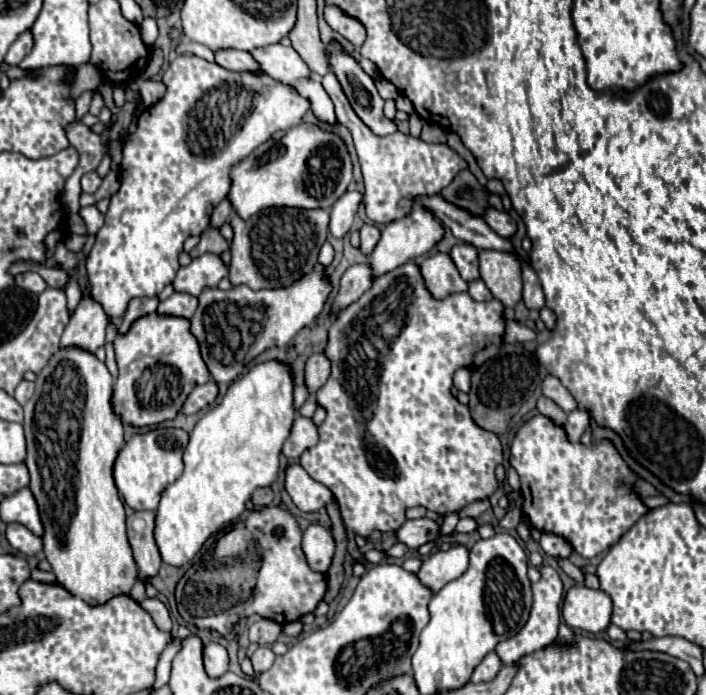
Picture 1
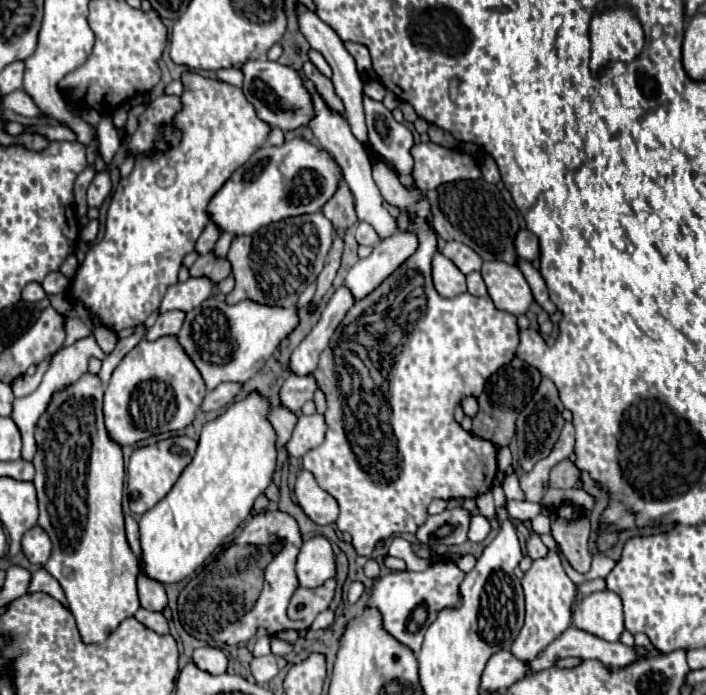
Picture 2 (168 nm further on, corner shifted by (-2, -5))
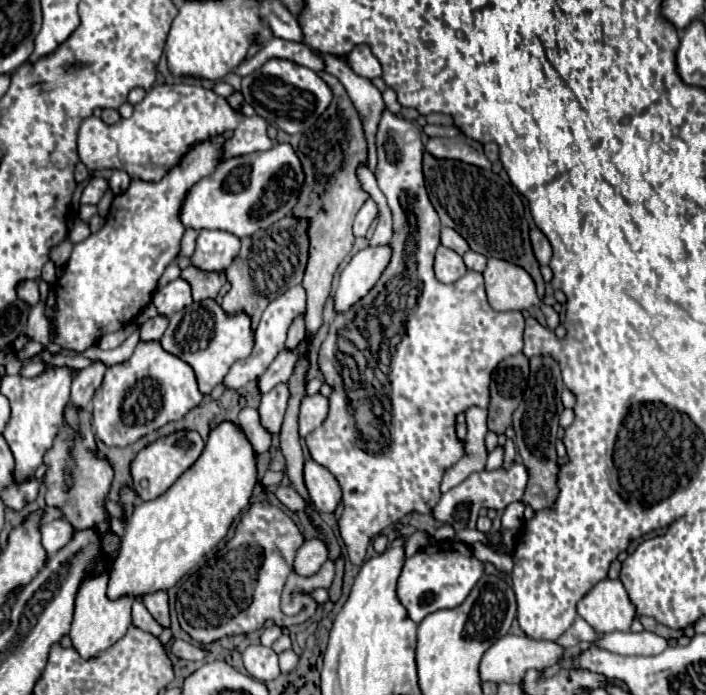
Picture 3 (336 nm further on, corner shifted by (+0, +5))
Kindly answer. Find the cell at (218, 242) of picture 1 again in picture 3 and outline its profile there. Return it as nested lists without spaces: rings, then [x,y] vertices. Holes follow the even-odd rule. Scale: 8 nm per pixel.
[[[187,266],[181,272],[181,278],[191,284],[193,290],[193,300],[203,300],[203,298],[217,298],[221,286],[227,282],[225,272],[205,272],[197,266]]]

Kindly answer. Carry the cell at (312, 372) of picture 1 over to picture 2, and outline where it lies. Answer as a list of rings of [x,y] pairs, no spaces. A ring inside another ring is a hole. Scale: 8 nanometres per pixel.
[[[289,376],[279,390],[279,400],[287,410],[299,412],[307,400],[313,400],[315,388],[317,384],[315,384],[315,378],[311,376],[305,376],[305,378]]]

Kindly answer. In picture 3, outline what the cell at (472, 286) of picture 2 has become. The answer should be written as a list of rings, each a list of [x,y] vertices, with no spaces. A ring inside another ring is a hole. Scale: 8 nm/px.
[[[471,250],[463,256],[463,260],[465,260],[465,266],[469,270],[475,270],[475,272],[483,272],[485,270],[485,264],[487,264],[487,258],[485,256],[481,256],[477,252],[471,252]]]

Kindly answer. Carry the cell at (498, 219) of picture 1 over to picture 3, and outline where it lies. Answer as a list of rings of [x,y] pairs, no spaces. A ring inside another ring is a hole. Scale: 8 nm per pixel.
[[[533,228],[529,232],[529,238],[531,238],[531,248],[533,248],[533,254],[535,254],[537,262],[539,264],[547,264],[549,258],[551,258],[551,244],[549,244],[549,240],[537,228]]]

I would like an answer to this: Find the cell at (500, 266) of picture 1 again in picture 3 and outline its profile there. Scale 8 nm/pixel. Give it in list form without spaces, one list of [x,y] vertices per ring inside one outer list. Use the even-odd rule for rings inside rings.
[[[489,258],[483,278],[493,310],[527,310],[529,306],[541,304],[535,280],[517,264]]]

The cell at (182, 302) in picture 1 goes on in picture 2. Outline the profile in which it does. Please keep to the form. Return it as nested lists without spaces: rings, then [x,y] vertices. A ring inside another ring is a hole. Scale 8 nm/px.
[[[171,310],[171,312],[161,314],[157,318],[155,326],[147,332],[147,340],[157,340],[161,336],[175,336],[181,330],[183,318],[185,318],[185,314],[179,310]]]

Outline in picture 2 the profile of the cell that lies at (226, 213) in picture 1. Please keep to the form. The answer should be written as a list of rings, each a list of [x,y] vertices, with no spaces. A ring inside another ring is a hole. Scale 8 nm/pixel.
[[[209,222],[209,224],[205,226],[205,230],[203,230],[203,234],[199,236],[197,244],[195,244],[195,252],[197,252],[197,254],[207,254],[207,252],[211,252],[213,246],[215,246],[215,242],[217,242],[217,238],[219,238],[219,234],[221,234],[219,228]]]

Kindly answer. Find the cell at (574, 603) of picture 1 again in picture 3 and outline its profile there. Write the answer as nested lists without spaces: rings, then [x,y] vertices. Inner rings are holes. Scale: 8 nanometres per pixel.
[[[619,580],[597,582],[579,602],[577,614],[587,620],[599,634],[615,630],[629,632],[633,622],[633,604]]]

